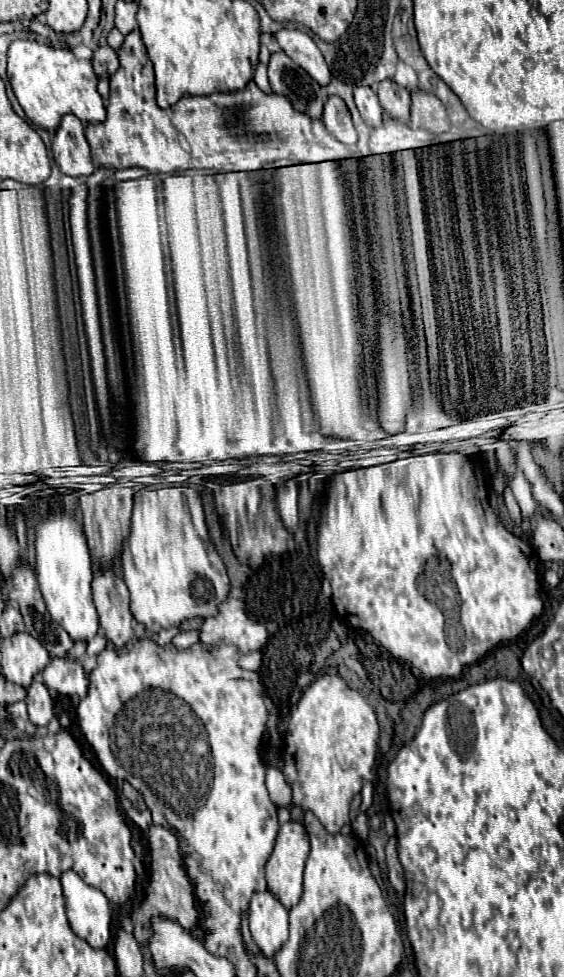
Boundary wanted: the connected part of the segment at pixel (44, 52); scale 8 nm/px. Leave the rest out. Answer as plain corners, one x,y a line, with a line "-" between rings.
17,39
9,45
7,77
25,115
39,127
55,131
63,115
73,113
83,123
103,123
105,105
97,91
97,75
89,59
77,59
71,49
53,49
37,41

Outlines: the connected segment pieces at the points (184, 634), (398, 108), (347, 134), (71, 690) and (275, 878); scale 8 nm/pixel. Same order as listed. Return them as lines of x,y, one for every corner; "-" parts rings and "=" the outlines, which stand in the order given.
191,629
191,631
181,631
171,643
173,643
175,647
183,649
183,647
191,647
191,645
197,643
197,641
199,641
199,629
=
385,79
379,83
379,103
387,115
393,119
399,119
401,123
409,123
409,91
401,85
397,85
391,79
=
329,97
325,103
325,113
323,113
323,123
327,131
337,137
345,145
357,143
357,133
351,123
351,115
347,111
347,105
339,97
=
51,659
51,663
41,671
47,689
59,695
79,695
87,693
87,679
83,665
77,659
=
291,821
289,827
281,827
279,835
275,839
275,847
271,857
267,859
265,873
267,873
267,887
269,891
287,907
291,909
293,905
299,903
303,891
303,865
309,853
309,835
301,823

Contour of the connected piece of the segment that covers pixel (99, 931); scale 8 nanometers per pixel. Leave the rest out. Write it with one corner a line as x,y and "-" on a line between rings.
65,871
61,875
61,887
63,887
63,897
65,897
65,911
67,911
67,919
69,925
73,929
73,933
81,939
85,939
93,949
105,949
109,947
111,941
111,905
107,901
107,897
87,885
75,871

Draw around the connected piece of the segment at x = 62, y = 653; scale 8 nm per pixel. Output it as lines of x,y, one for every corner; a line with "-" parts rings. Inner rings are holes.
19,565
15,569
13,589
9,593
9,599
19,605
19,611
25,619
27,633
39,639
53,657
71,657
73,639
67,635
63,627
59,627
59,623
55,623
49,617
35,573
29,567

